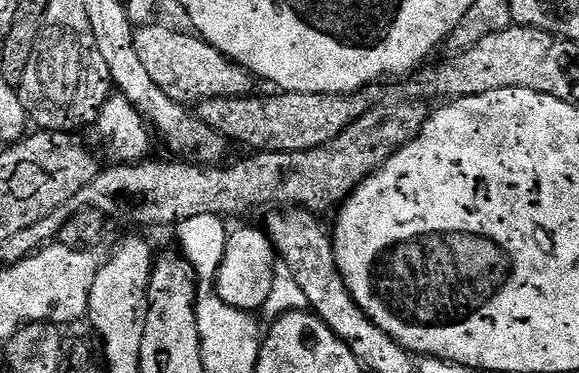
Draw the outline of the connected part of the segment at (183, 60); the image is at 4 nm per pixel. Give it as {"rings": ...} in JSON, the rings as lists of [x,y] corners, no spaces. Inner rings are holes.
{"rings":[[[159,23],[142,25],[135,33],[135,45],[141,62],[145,62],[145,70],[149,70],[149,78],[153,78],[169,98],[184,106],[195,106],[200,100],[246,96],[252,91],[252,73],[242,64],[236,64],[198,34],[174,32]]]}

